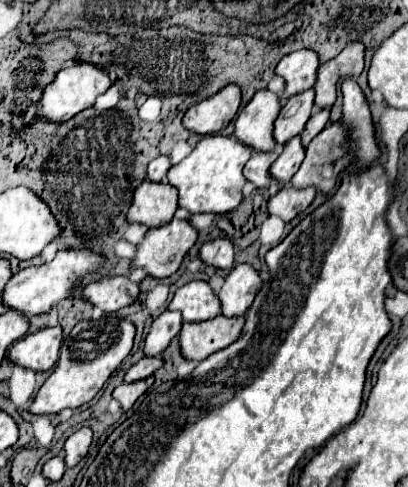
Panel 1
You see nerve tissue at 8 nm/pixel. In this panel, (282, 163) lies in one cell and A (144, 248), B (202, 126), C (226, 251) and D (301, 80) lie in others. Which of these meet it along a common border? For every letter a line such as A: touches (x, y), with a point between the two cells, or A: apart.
A: apart
B: apart
C: apart
D: apart

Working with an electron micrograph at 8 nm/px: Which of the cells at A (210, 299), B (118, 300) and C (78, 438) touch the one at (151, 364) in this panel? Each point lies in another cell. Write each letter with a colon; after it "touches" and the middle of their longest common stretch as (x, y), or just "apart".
A: apart
B: apart
C: apart

